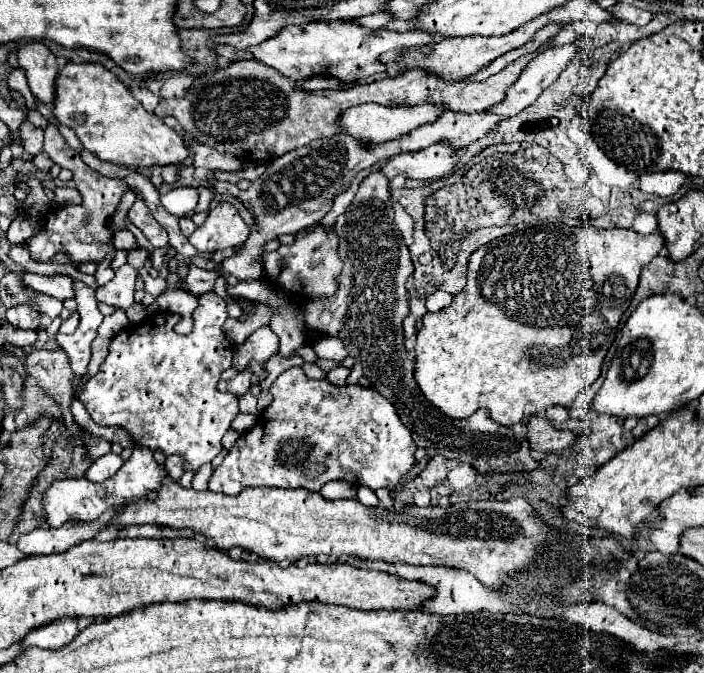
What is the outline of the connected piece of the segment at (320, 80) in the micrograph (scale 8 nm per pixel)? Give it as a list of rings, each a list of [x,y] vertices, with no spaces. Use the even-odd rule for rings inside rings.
[[[315,76],[315,78],[307,78],[307,80],[303,80],[303,88],[305,88],[305,90],[343,88],[343,82],[339,82],[337,78],[323,78],[323,76]]]

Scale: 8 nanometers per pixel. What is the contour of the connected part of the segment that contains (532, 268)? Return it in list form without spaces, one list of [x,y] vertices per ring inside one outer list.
[[[543,224],[543,226],[533,226],[525,228],[521,232],[513,232],[509,236],[503,236],[501,240],[493,240],[493,244],[485,244],[485,248],[479,248],[473,252],[469,258],[469,272],[467,272],[467,286],[453,296],[453,302],[435,312],[435,314],[425,314],[423,316],[423,326],[417,332],[417,364],[415,364],[415,380],[421,386],[425,398],[435,404],[441,412],[445,412],[449,418],[469,418],[475,414],[479,408],[487,408],[493,416],[495,422],[503,426],[513,426],[517,422],[523,422],[529,416],[545,412],[549,406],[563,406],[569,408],[573,406],[577,394],[591,386],[601,370],[599,366],[603,364],[603,358],[607,350],[611,348],[619,320],[623,312],[629,308],[633,292],[637,290],[639,274],[645,264],[649,264],[659,252],[663,250],[663,236],[661,234],[649,234],[641,236],[633,230],[623,230],[623,228],[613,228],[613,230],[597,230],[597,228],[571,228],[565,224]]]

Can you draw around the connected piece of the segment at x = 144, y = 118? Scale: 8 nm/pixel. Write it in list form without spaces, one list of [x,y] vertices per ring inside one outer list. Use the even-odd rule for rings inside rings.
[[[69,62],[63,70],[59,70],[55,78],[55,108],[53,108],[55,118],[67,126],[73,128],[81,144],[93,152],[97,158],[105,162],[113,162],[119,166],[129,166],[129,168],[149,168],[149,166],[165,166],[165,164],[181,164],[189,150],[183,144],[183,136],[169,128],[161,118],[155,114],[147,112],[139,100],[135,100],[129,90],[117,80],[113,72],[109,72],[101,64],[91,64],[91,62]]]

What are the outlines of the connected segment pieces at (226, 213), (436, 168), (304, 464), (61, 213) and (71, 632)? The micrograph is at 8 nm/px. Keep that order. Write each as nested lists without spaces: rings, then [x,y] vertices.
[[[217,202],[205,220],[191,236],[189,242],[199,252],[215,252],[231,246],[239,246],[247,240],[249,226],[239,216],[239,210],[231,202]]]
[[[433,144],[425,152],[407,152],[391,156],[381,172],[391,180],[395,176],[405,176],[413,180],[439,180],[447,176],[459,160],[459,152],[449,152],[445,144]]]
[[[289,368],[289,370],[285,370],[283,374],[279,374],[279,378],[271,384],[271,394],[273,394],[275,398],[273,398],[271,406],[261,414],[261,416],[267,416],[267,420],[261,418],[261,420],[255,424],[253,430],[249,430],[249,432],[245,432],[245,434],[241,434],[241,436],[237,438],[235,446],[227,452],[225,460],[221,462],[221,466],[215,468],[215,472],[213,472],[211,480],[209,480],[209,490],[213,490],[213,492],[237,494],[237,492],[241,492],[241,490],[245,490],[245,488],[257,488],[257,486],[277,486],[277,488],[299,488],[299,486],[301,486],[301,488],[309,488],[311,492],[319,492],[319,490],[323,488],[323,484],[327,484],[329,480],[341,479],[351,482],[354,486],[369,486],[371,490],[377,490],[377,488],[395,490],[395,486],[399,484],[401,476],[413,468],[417,444],[413,442],[411,432],[401,424],[401,420],[399,420],[399,416],[397,416],[397,412],[395,412],[395,406],[393,406],[387,398],[383,398],[381,394],[377,394],[373,388],[363,388],[363,386],[359,386],[359,384],[357,384],[357,386],[349,386],[349,384],[347,384],[347,388],[345,388],[345,386],[335,386],[335,384],[331,384],[331,382],[327,382],[327,380],[311,380],[311,378],[307,378],[305,372],[303,372],[301,368]]]
[[[95,170],[93,172],[93,186],[101,186],[93,192],[93,198],[85,198],[83,204],[79,206],[61,206],[61,208],[53,208],[47,218],[45,218],[45,226],[41,228],[39,234],[31,236],[25,246],[31,252],[31,258],[37,262],[49,262],[57,252],[65,250],[73,256],[73,262],[101,262],[109,250],[113,250],[113,236],[111,230],[107,228],[107,222],[111,218],[111,214],[115,212],[121,196],[129,190],[129,186],[125,184],[125,180],[117,180],[117,178],[107,178],[101,176]]]
[[[65,616],[61,620],[53,620],[53,624],[45,624],[41,628],[35,628],[33,632],[29,632],[29,636],[21,642],[23,650],[31,648],[31,646],[39,646],[39,648],[59,648],[65,646],[73,640],[73,636],[77,636],[79,628],[77,628],[79,618],[75,616]]]

